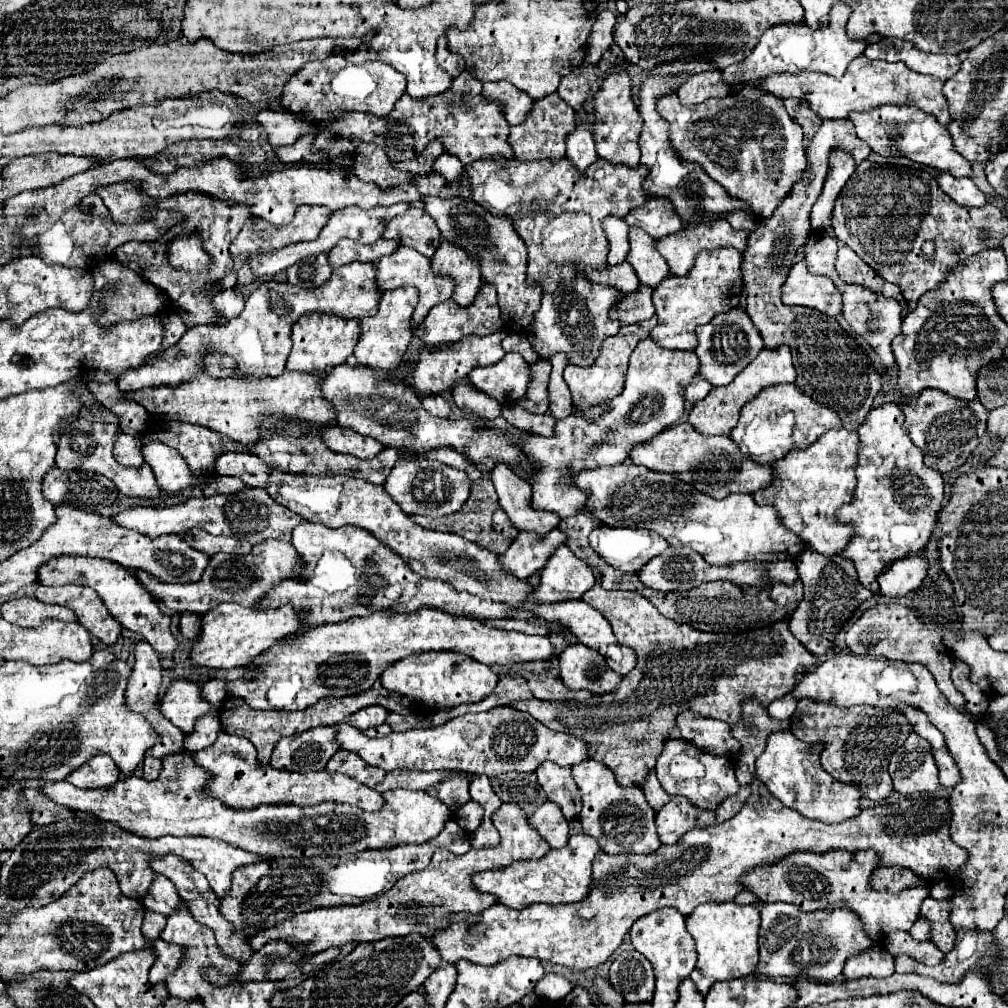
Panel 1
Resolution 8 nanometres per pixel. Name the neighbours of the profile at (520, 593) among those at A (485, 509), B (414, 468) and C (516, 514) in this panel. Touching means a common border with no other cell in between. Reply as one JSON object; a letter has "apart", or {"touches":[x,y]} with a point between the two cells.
{"A":{"touches":[455,533]},"B":{"touches":[395,502]},"C":"apart"}

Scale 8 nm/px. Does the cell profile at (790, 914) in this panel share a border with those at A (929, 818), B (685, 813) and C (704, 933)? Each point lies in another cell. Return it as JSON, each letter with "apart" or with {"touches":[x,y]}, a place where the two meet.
{"A":{"touches":[738,893]},"B":"apart","C":{"touches":[758,929]}}

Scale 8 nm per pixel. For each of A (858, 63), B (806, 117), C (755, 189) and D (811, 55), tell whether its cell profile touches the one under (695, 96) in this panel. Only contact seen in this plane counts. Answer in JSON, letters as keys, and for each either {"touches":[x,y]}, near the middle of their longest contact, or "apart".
{"A":"apart","B":"apart","C":{"touches":[685,104]},"D":{"touches":[726,81]}}

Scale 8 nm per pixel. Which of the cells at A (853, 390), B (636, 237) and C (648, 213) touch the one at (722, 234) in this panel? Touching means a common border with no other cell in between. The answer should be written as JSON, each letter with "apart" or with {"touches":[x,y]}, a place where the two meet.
{"A":{"touches":[747,244]},"B":{"touches":[662,256]},"C":{"touches":[669,234]}}

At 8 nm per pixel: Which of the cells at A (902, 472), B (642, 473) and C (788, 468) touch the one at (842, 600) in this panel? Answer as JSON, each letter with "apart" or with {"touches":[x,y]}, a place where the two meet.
{"A":{"touches":[857,575]},"B":{"touches":[799,552]},"C":{"touches":[821,553]}}

